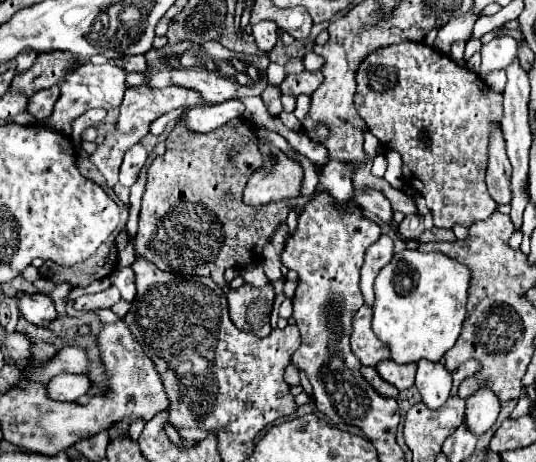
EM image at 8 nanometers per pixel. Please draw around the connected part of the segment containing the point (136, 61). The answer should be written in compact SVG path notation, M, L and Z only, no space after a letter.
M125 55L125 57L115 59L115 63L119 63L127 73L131 73L131 71L145 71L147 69L145 55Z

